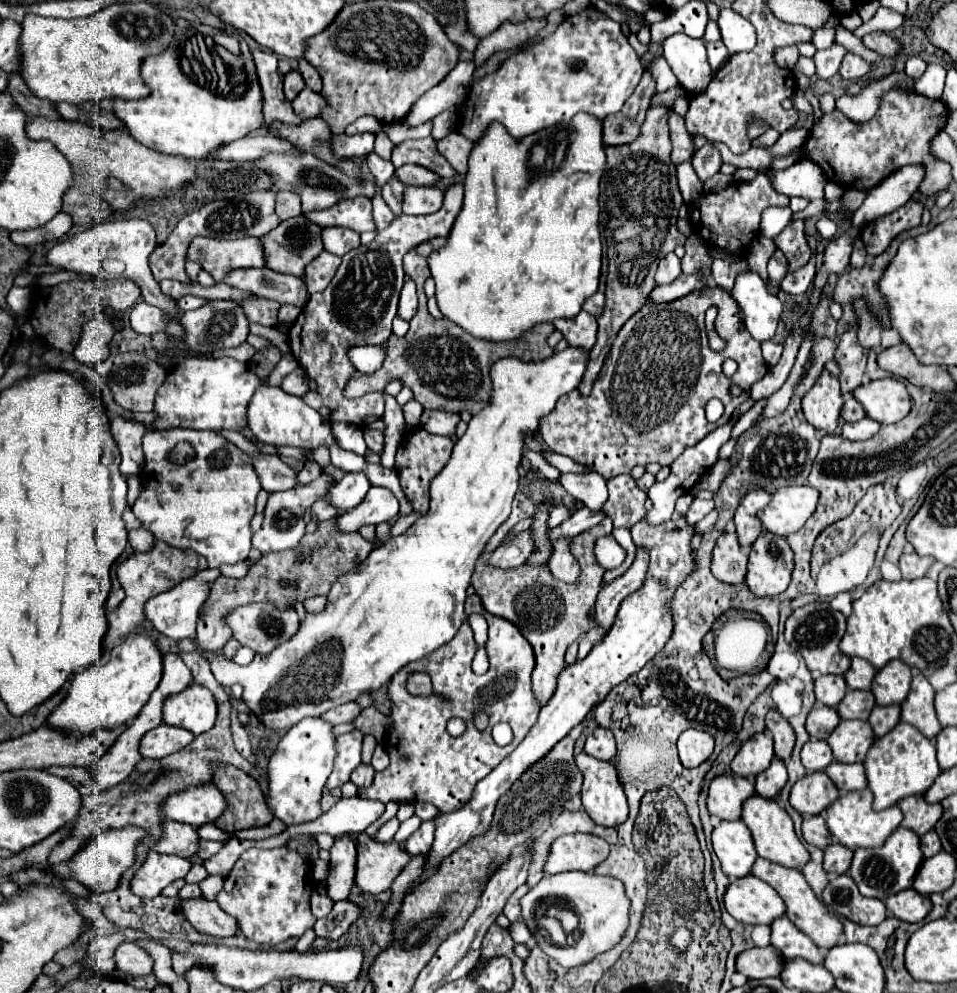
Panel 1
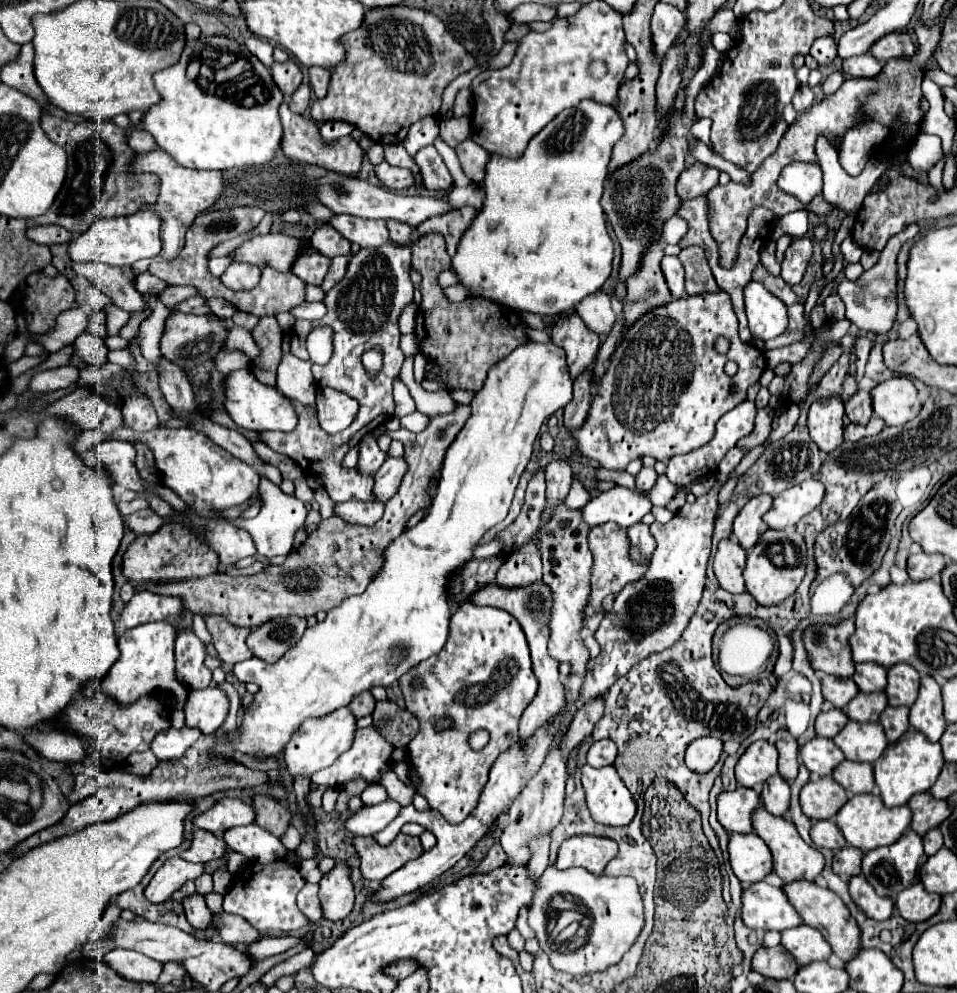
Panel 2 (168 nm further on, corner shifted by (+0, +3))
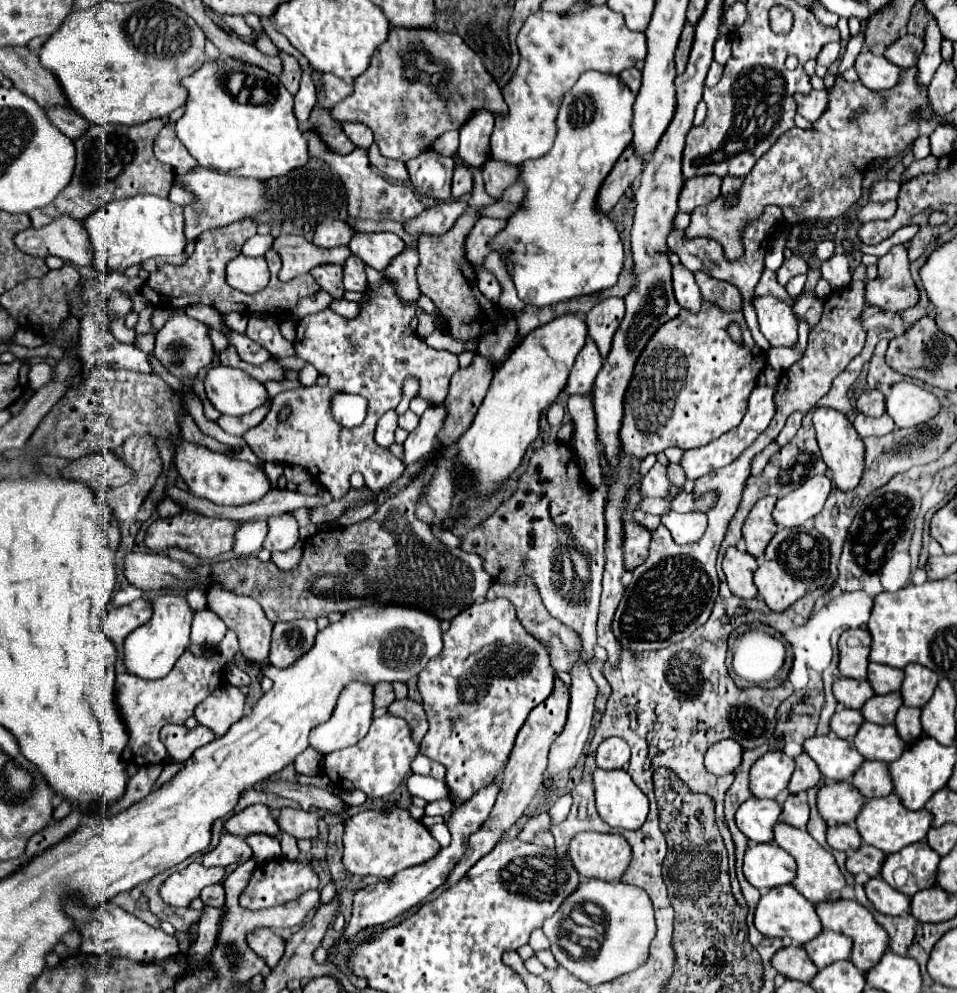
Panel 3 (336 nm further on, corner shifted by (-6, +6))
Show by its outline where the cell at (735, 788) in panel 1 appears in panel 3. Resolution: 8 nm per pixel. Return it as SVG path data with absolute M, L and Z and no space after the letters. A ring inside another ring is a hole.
M748 797L736 811L736 825L752 843L768 843L774 839L772 827L780 821L780 811L774 799Z

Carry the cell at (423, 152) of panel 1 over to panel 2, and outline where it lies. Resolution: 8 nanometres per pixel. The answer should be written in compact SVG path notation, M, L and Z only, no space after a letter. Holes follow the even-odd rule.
M428 146L424 150L420 150L416 156L414 156L416 164L420 166L422 170L422 176L424 176L424 184L428 190L450 190L452 188L452 176L442 160L442 156L436 152L434 146Z

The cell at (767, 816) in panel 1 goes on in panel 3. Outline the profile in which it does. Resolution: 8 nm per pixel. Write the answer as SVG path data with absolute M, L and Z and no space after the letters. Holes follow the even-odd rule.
M780 823L776 825L776 833L774 833L774 841L788 851L794 859L796 859L796 877L792 881L792 887L802 893L810 903L820 903L826 899L840 899L840 891L844 887L844 877L832 857L830 851L826 851L824 847L820 847L806 829L796 829L792 825Z

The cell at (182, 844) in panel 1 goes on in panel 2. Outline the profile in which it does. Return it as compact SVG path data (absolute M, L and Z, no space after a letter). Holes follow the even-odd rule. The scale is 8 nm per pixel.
M196 828L194 830L194 842L192 842L192 846L186 852L182 852L180 856L184 860L188 860L188 862L206 864L206 862L224 858L226 850L228 850L228 844L222 838L218 838L216 834L212 834L208 830Z

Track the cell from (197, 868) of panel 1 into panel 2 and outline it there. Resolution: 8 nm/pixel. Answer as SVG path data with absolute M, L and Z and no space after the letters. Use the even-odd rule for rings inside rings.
M202 874L194 884L196 884L196 892L200 896L206 896L212 892L212 876L210 874Z

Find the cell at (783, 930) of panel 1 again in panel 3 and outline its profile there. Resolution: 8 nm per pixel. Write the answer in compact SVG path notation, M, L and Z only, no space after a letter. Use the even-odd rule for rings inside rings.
M820 931L820 937L814 937L812 941L808 941L804 945L808 957L812 959L812 963L822 969L834 961L840 959L848 959L850 951L852 951L852 941L842 935L842 933L834 933L834 931Z

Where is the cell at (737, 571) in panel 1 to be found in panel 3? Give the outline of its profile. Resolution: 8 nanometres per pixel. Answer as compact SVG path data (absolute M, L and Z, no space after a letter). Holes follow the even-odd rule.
M728 547L722 561L722 569L726 573L728 587L734 595L742 599L752 599L758 595L756 585L752 583L752 573L758 569L758 563L748 551Z

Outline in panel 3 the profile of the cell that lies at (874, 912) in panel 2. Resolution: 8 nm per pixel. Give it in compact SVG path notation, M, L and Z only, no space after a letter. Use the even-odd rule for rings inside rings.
M880 877L870 879L864 887L874 909L884 915L904 915L910 909L910 899L906 901L904 893L890 889L890 885L884 883Z

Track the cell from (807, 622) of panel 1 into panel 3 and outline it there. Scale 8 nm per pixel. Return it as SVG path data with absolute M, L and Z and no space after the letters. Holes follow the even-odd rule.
M848 629L840 635L840 675L852 679L866 679L868 653L870 653L870 633L866 629Z

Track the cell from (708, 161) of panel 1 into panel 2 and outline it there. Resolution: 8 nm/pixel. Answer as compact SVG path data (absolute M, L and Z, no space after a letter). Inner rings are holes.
M696 162L694 166L690 166L688 170L684 170L680 174L676 192L678 192L680 200L684 200L684 202L704 196L704 194L708 194L708 190L712 190L718 184L718 176L720 176L720 170Z

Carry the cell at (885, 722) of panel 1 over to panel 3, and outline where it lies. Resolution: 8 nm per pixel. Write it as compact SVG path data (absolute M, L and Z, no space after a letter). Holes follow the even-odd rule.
M900 707L896 715L896 729L900 737L910 745L916 739L922 737L922 725L920 725L920 709L914 707Z

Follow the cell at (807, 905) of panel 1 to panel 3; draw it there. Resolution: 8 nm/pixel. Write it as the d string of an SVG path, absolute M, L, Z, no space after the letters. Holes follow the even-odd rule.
M842 899L842 901L820 901L820 905L816 905L816 913L822 921L824 929L842 933L846 937L852 939L852 953L850 953L850 961L864 973L868 971L872 965L876 965L882 957L882 953L888 949L888 933L874 921L872 913L862 907L858 901L854 899Z

